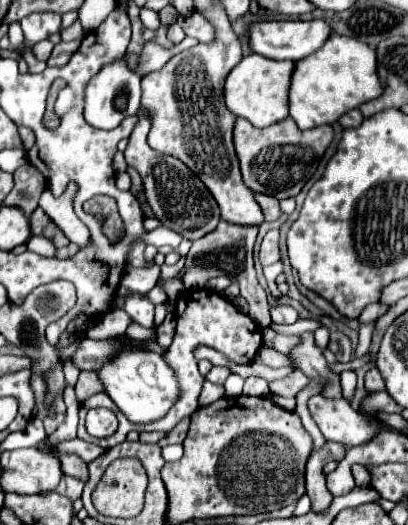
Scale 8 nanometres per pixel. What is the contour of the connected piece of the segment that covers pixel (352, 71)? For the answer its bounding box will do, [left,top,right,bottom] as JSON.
[288,33,382,129]

